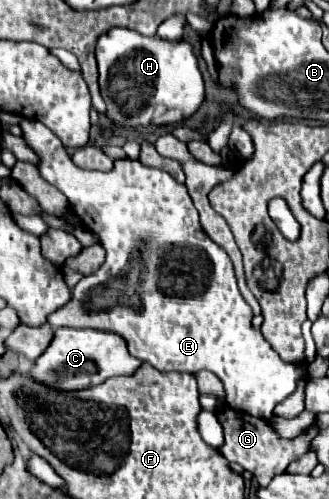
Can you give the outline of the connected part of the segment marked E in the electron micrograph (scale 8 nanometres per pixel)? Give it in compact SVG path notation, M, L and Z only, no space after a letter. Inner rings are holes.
M24 118L24 120L20 122L20 128L22 128L22 138L24 138L24 142L26 142L26 144L34 150L34 154L40 158L40 162L36 164L40 176L42 176L48 184L56 186L56 188L68 198L68 204L70 204L72 212L76 214L76 218L80 220L80 224L82 224L86 230L90 230L92 234L96 234L98 240L100 240L100 244L106 248L106 262L100 266L100 270L94 272L94 274L90 274L90 276L86 276L86 278L82 278L82 280L76 284L76 288L72 290L72 300L70 300L68 304L64 304L60 310L56 310L54 314L50 314L50 316L48 316L48 324L50 324L52 328L70 326L70 328L98 328L98 330L118 332L118 336L122 336L122 338L126 340L130 354L132 354L134 358L142 360L142 362L152 364L158 372L172 372L172 370L178 370L178 372L196 374L196 372L200 372L200 370L210 370L210 372L214 372L214 374L222 380L224 390L226 390L225 401L230 408L238 408L240 412L246 412L246 414L250 414L250 416L258 416L258 418L262 418L262 420L270 420L274 406L276 406L278 402L282 402L286 396L290 396L290 394L296 390L298 374L300 374L300 378L304 378L304 376L308 376L308 372L306 372L304 366L300 366L300 370L298 370L298 364L286 364L286 362L282 362L280 356L278 356L278 354L270 348L270 344L264 340L264 336L262 336L258 330L252 328L252 324L250 324L250 320L252 320L252 310L250 310L250 306L244 302L244 298L242 298L242 294L240 294L240 290L238 290L238 286L236 286L232 262L230 262L228 254L226 254L218 244L214 244L214 242L206 236L206 232L202 230L202 226L200 226L200 222L198 222L198 212L196 212L196 208L194 208L194 204L192 204L192 200L190 200L190 196L188 196L186 186L184 186L184 184L178 184L166 170L148 168L148 166L144 166L144 164L140 164L140 162L136 162L136 160L116 160L112 172L80 170L80 168L76 168L76 164L72 162L72 158L68 156L68 152L66 152L64 146L60 144L60 140L58 140L46 126L42 126L38 120L28 120L28 118ZM130 264L132 264L132 292L130 292L128 278L126 278L128 266L130 266Z

